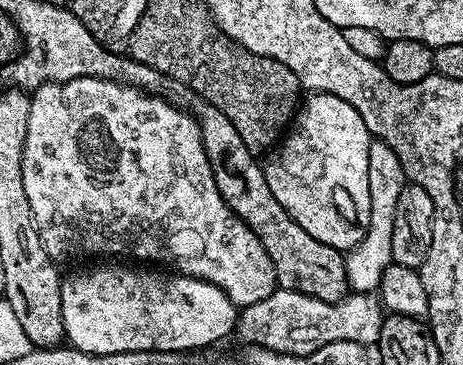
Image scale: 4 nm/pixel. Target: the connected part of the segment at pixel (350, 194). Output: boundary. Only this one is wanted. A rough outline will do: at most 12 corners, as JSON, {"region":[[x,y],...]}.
{"region":[[338,95],[303,98],[264,178],[302,231],[368,234],[370,134]]}

